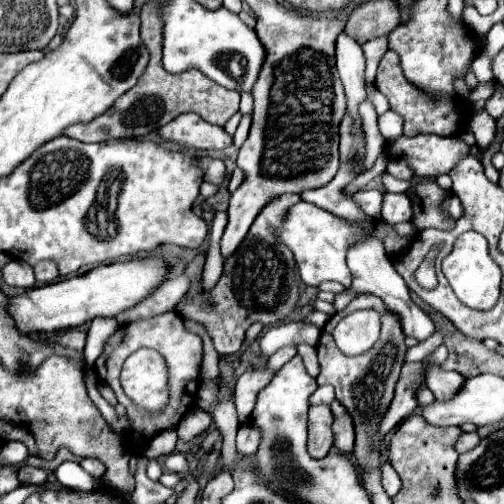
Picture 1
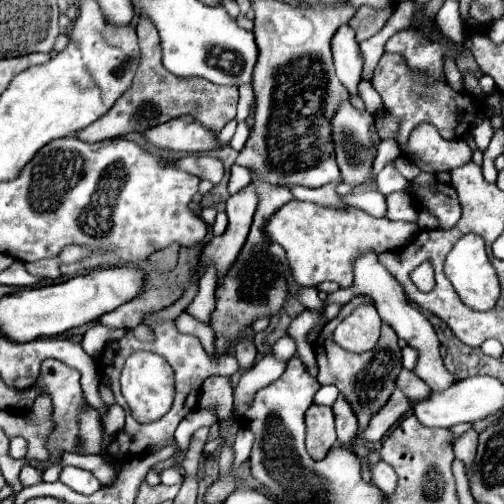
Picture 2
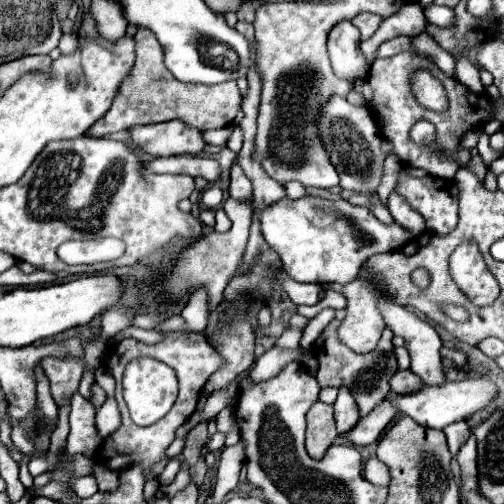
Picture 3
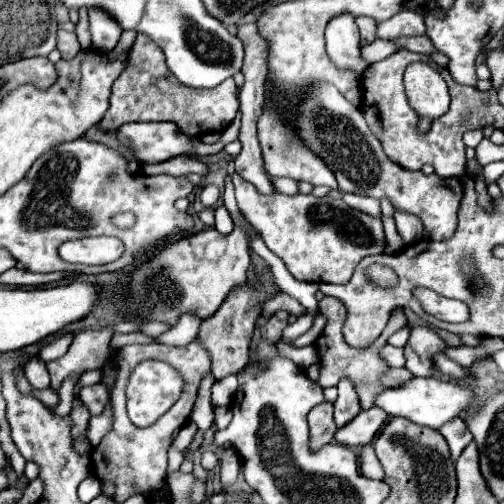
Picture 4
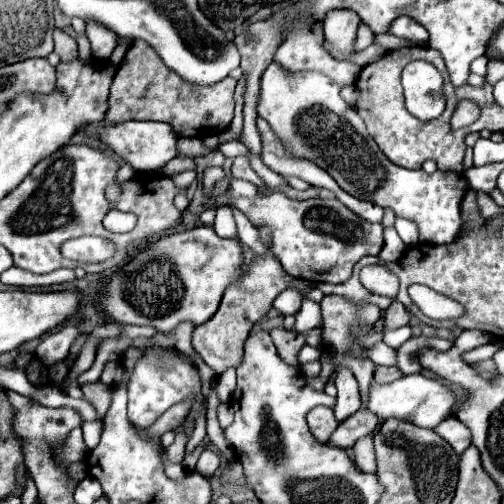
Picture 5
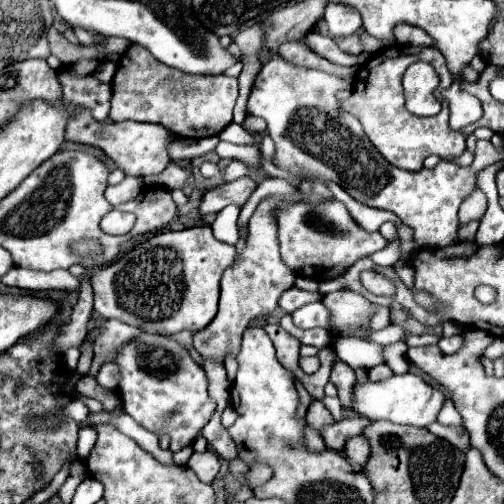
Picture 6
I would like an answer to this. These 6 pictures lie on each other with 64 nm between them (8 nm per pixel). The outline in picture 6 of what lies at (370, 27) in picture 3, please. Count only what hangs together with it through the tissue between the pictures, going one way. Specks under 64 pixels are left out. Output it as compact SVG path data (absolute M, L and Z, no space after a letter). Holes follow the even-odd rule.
M360 28L360 32L352 34L350 38L336 40L336 42L340 44L340 48L342 48L344 52L348 52L348 54L360 54L360 52L364 52L364 46L362 46L362 42L360 42L360 36L362 36L362 32L364 32L364 28Z

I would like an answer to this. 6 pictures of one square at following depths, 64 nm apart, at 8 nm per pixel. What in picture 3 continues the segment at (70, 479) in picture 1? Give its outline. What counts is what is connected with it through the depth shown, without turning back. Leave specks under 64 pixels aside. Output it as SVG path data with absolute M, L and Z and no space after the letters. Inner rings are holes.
M90 474L90 476L76 476L72 478L72 490L80 496L80 498L88 498L92 494L98 492L98 484L96 484L96 478Z

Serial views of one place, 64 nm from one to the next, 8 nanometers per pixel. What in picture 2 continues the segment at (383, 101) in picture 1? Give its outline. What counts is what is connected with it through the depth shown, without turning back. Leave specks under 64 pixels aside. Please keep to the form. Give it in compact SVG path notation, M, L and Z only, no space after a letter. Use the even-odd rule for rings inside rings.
M362 79L358 85L358 91L359 96L364 101L366 109L370 113L377 113L383 110L382 99L370 81Z

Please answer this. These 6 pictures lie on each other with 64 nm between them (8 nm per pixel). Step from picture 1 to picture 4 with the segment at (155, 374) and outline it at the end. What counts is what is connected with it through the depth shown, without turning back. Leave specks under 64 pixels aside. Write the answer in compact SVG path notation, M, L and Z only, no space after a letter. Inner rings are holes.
M144 360L144 362L136 364L130 378L128 378L128 384L126 384L126 400L128 400L128 416L130 416L130 420L140 428L154 424L178 400L178 396L182 392L182 384L184 382L182 382L178 370L174 370L166 362Z

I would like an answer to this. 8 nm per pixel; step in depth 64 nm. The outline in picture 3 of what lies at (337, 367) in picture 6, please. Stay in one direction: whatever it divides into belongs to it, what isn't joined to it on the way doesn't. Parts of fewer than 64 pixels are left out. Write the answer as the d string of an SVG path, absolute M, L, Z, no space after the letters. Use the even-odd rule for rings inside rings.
M346 386L340 388L338 400L334 402L334 420L336 420L336 428L338 428L340 436L350 432L360 420L356 402L352 400L352 394L350 394L350 390Z

